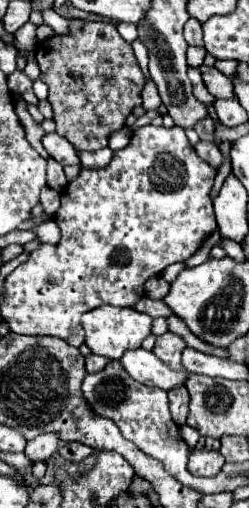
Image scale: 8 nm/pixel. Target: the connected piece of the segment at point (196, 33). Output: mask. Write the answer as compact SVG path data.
M192 18L186 22L186 26L184 26L184 38L186 38L186 42L190 44L190 46L204 46L204 42L202 42L202 26L200 24L196 24Z

